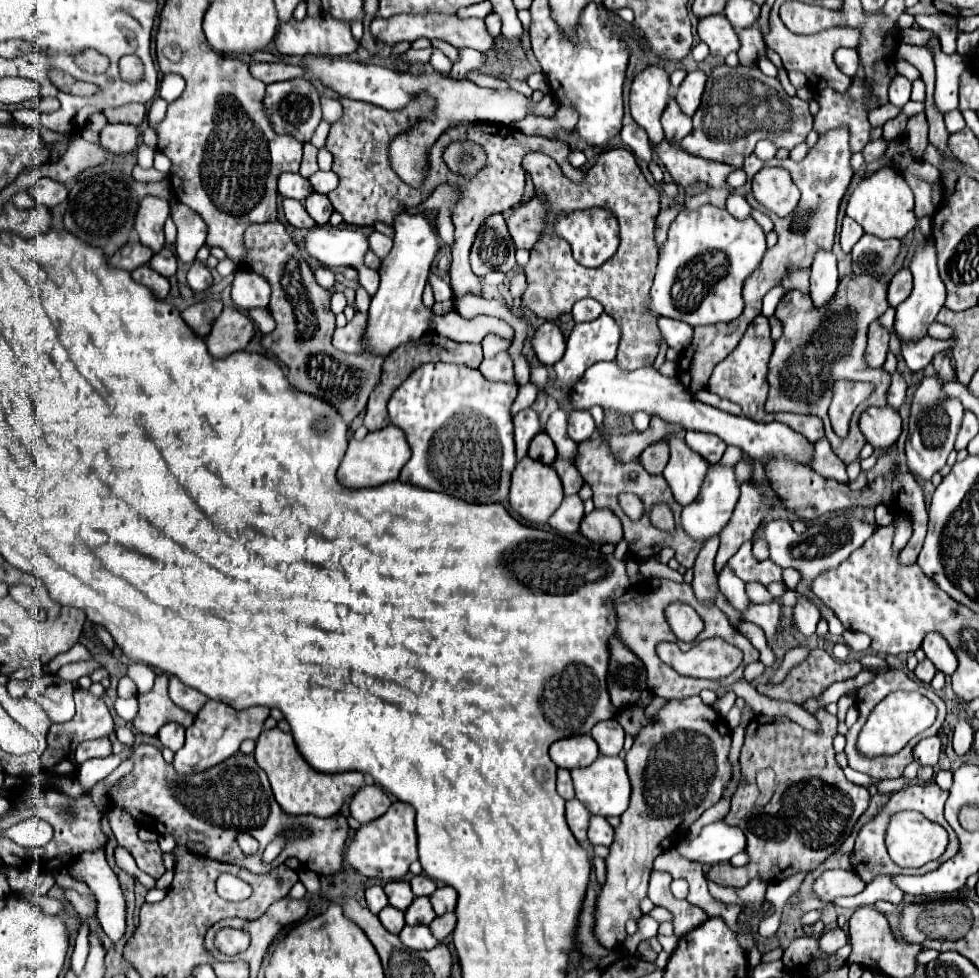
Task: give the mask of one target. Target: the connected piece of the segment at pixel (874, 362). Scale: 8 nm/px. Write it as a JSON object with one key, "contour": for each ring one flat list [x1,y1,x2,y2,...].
{"contour":[[873,322,869,326,867,334,867,350,865,350,865,362,871,368,881,368,885,364,885,354,889,350,889,332,879,326,879,322]]}

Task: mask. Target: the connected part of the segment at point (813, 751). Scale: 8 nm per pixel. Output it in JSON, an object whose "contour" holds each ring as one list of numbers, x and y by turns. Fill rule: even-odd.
{"contour":[[821,708,815,716,821,722,819,732,809,732,799,724,791,722,789,718,755,716,755,720,749,722,745,732,745,744,741,748,743,782,733,794,731,810,725,816,725,822,731,826,739,826,745,832,747,854,751,858,751,864,743,868,713,866,709,870,709,878,715,884,741,888,741,886,747,886,751,878,781,882,795,872,811,872,845,842,857,818,867,810,869,798,871,798,867,788,849,782,835,760,833,736,837,734,837,718,827,714,825,708]]}

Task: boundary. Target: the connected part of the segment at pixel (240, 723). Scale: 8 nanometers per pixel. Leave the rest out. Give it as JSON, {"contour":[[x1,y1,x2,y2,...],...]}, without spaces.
{"contour":[[207,700,207,704,197,712,195,722,187,728,185,746,175,752,173,768,181,776,191,776,191,774,203,772,205,768,211,768,211,766,227,760,229,756,233,756,239,750,243,740,247,740,247,738,257,740,259,738,259,734,263,732,263,722,267,716,269,716,267,706,235,710,235,708,229,708,227,704]]}

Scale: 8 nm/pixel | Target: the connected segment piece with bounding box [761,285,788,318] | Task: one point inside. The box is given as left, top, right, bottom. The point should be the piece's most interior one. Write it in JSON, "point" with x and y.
{"point":[770,301]}

